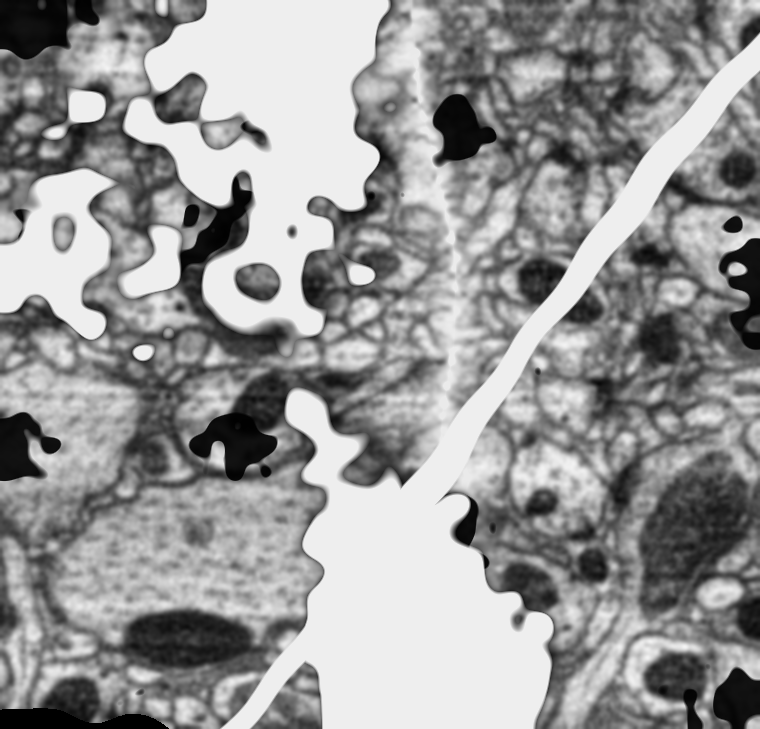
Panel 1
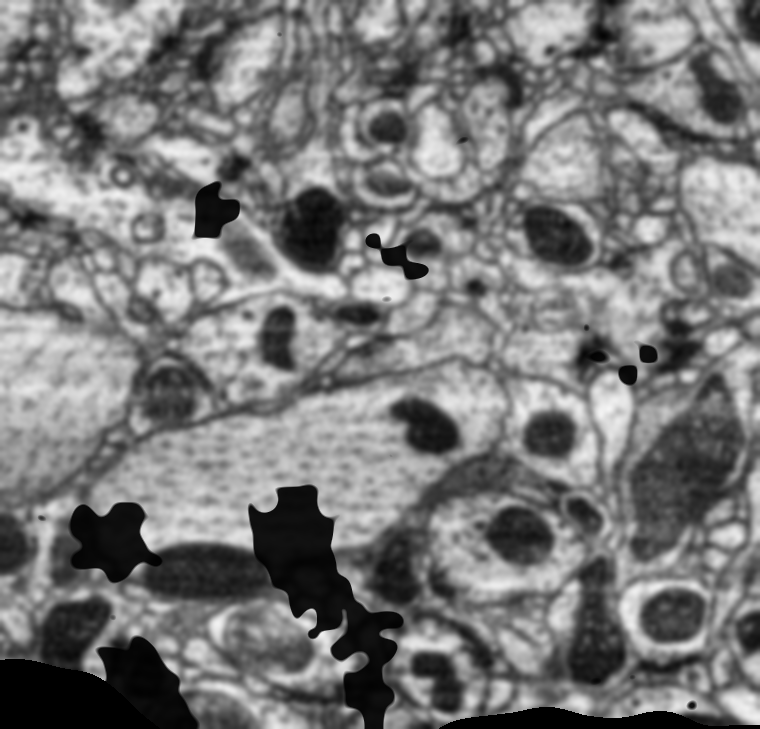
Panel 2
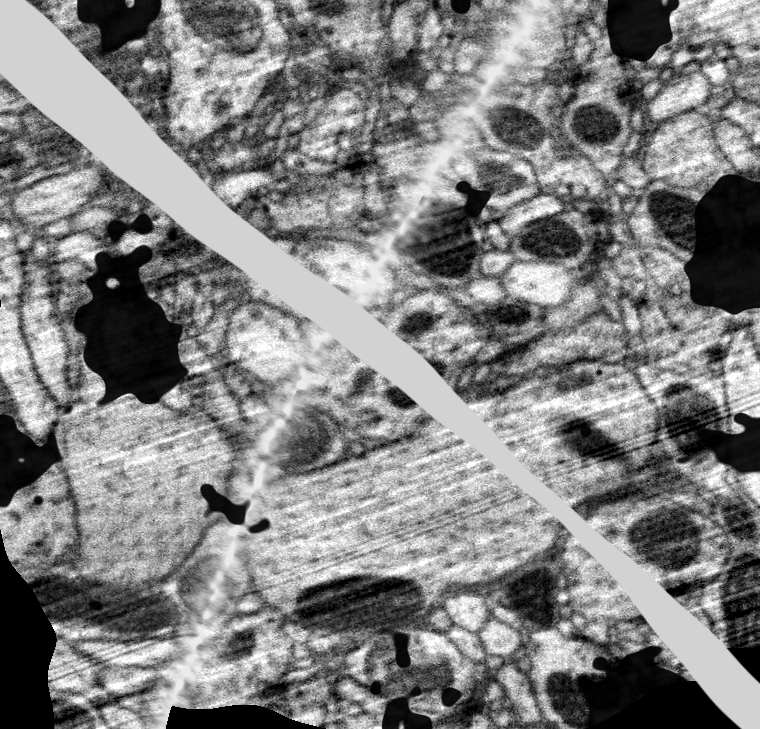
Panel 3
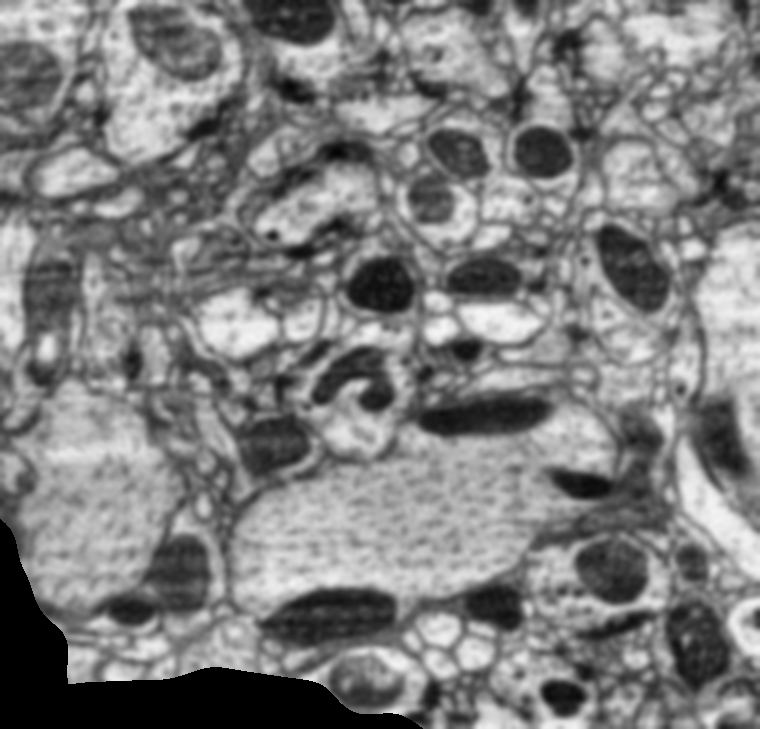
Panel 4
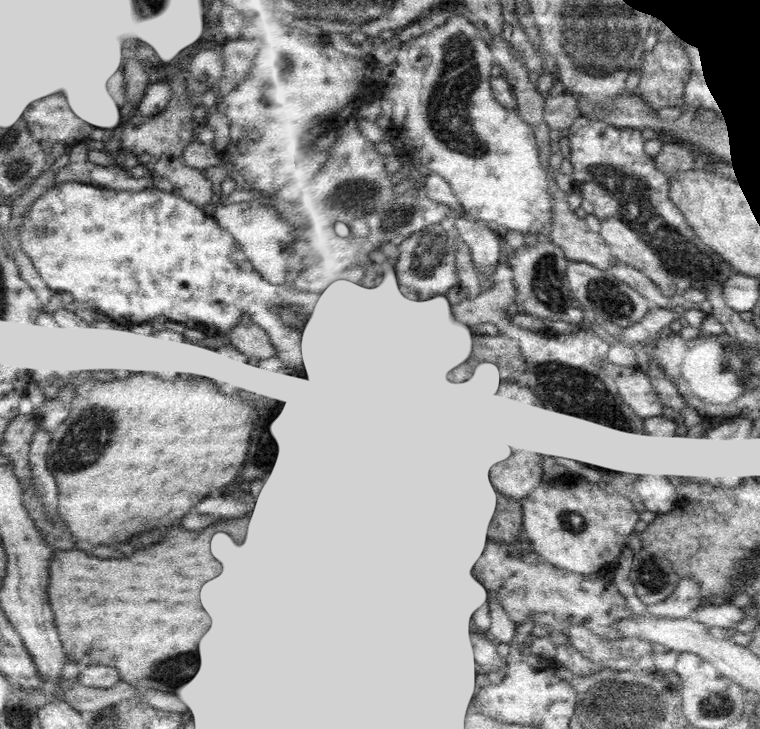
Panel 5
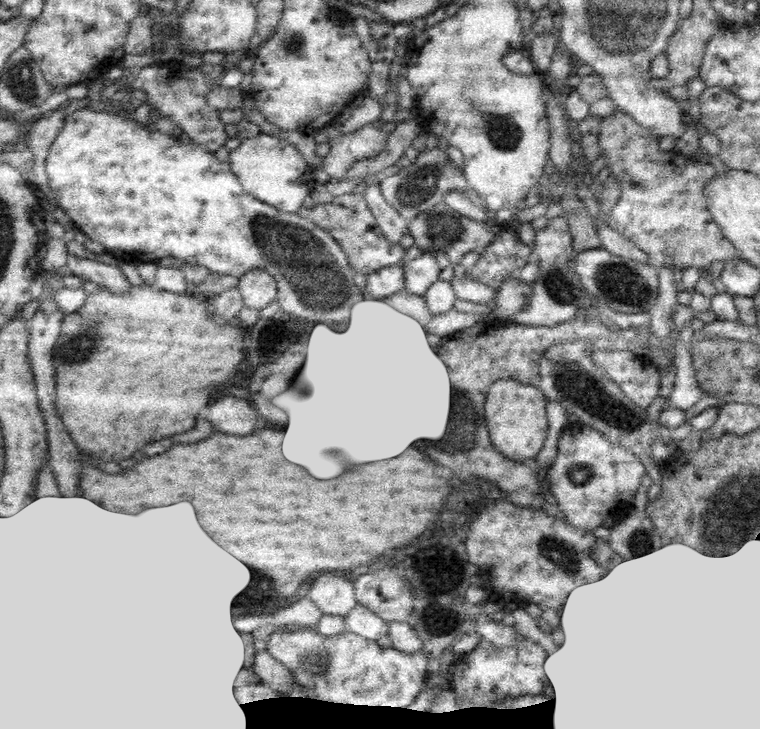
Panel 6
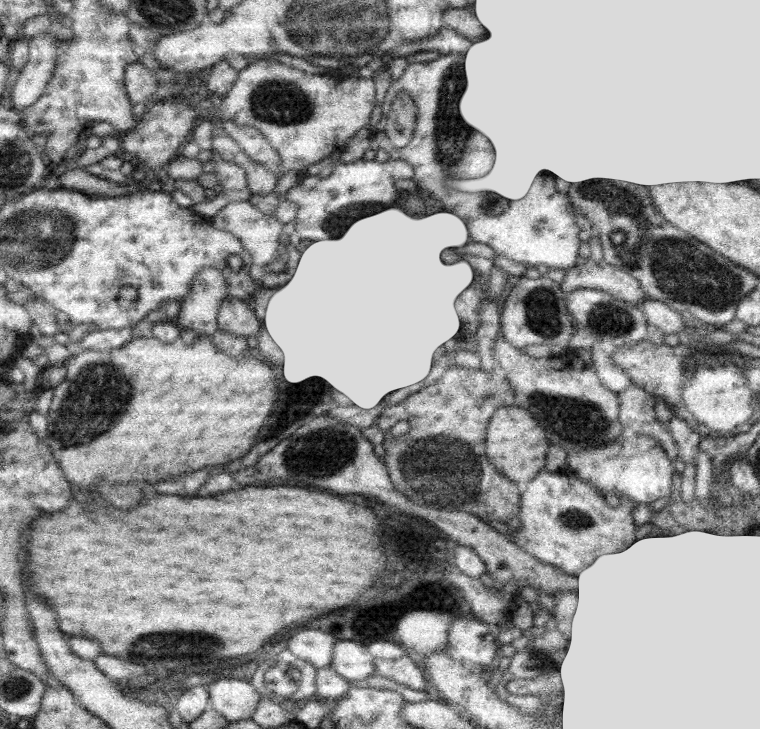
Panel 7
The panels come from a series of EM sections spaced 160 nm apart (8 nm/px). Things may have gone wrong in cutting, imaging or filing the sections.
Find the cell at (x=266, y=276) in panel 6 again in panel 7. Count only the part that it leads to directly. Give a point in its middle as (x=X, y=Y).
(x=238, y=318)

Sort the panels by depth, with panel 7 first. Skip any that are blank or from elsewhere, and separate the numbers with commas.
7, 5, 6, 1, 2, 3, 4

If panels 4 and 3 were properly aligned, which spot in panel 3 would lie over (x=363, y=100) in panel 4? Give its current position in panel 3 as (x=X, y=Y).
(x=412, y=86)

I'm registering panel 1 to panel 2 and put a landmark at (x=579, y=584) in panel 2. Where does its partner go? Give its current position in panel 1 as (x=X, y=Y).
(x=588, y=642)

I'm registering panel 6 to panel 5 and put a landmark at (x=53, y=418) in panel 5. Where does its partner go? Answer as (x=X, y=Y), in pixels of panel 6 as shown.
(x=59, y=309)

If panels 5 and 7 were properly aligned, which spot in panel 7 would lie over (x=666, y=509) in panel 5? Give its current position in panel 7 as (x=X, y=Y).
(x=672, y=501)

